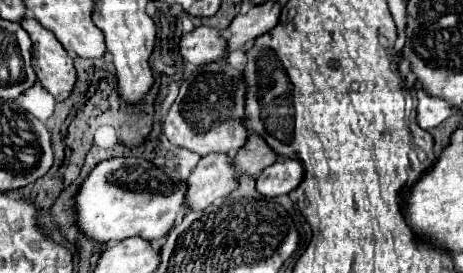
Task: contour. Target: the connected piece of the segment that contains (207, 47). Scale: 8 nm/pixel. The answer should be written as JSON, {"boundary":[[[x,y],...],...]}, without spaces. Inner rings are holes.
{"boundary":[[[195,27],[191,33],[183,33],[179,39],[179,55],[185,63],[211,63],[223,59],[225,41],[223,35],[211,27]]]}

